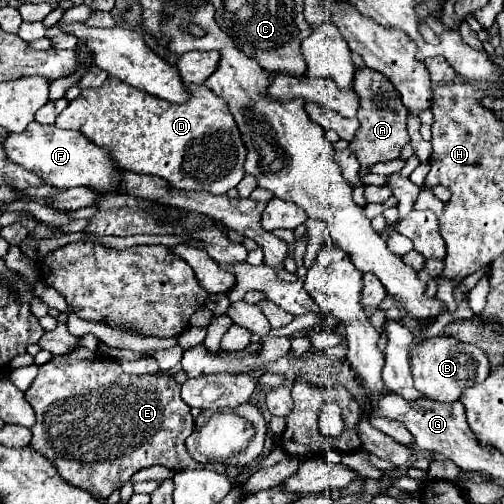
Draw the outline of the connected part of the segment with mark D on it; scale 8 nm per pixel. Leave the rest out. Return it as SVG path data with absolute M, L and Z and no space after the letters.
M107 78L99 90L85 90L75 100L71 100L69 106L57 116L55 126L67 130L79 130L97 146L107 148L111 160L121 170L165 178L173 188L179 190L227 194L227 190L235 188L245 176L243 162L247 150L243 146L241 132L235 126L235 120L227 110L227 104L219 96L215 96L207 86L193 84L191 92L193 92L191 100L179 106L179 104L159 100L151 94L145 94L117 78Z

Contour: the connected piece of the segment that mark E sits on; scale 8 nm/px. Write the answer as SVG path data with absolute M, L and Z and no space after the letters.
M81 346L71 354L53 356L47 364L39 366L37 378L25 392L25 398L37 416L37 422L31 428L31 446L53 462L65 482L83 488L101 500L109 498L141 468L155 464L173 472L201 468L201 464L195 462L185 448L185 438L193 432L193 416L189 406L179 398L179 384L173 376L129 376L115 360L97 354L99 352L89 352Z

